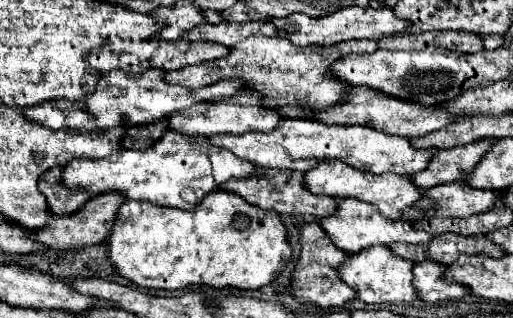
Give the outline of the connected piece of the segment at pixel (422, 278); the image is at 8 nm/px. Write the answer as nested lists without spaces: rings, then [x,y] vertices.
[[[420,262],[414,266],[414,286],[418,290],[418,296],[428,302],[444,302],[444,300],[458,300],[462,296],[466,296],[470,290],[458,282],[448,284],[448,280],[444,280],[444,272],[448,266],[440,266],[440,264],[430,264],[430,262]]]

